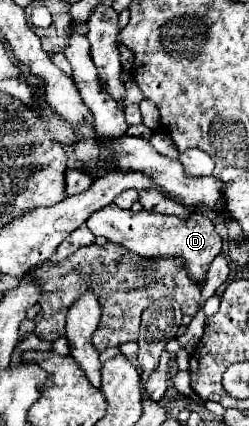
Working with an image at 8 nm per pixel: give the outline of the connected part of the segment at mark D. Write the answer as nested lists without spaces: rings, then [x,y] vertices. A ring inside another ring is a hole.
[[[111,203],[111,205],[95,211],[85,221],[85,225],[93,235],[101,235],[107,241],[119,243],[133,253],[139,253],[139,255],[145,255],[145,257],[159,257],[161,255],[161,257],[183,259],[191,279],[197,285],[203,285],[209,263],[215,259],[215,255],[221,253],[221,245],[223,245],[221,235],[215,231],[213,223],[201,213],[193,213],[191,219],[185,221],[185,219],[179,219],[179,217],[173,217],[173,215],[167,217],[167,215],[159,215],[159,213],[149,213],[145,209],[139,211],[139,213],[133,213],[133,211],[119,209]]]

